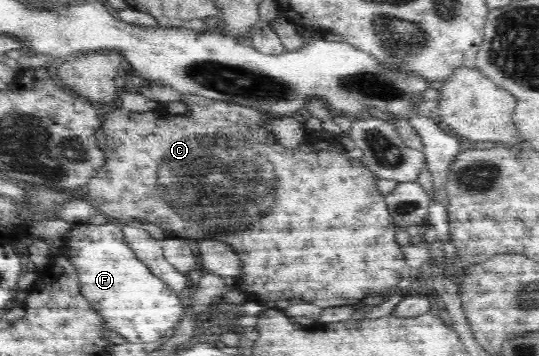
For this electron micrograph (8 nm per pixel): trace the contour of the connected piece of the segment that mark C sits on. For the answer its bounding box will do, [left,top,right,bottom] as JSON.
[80,95,410,307]

